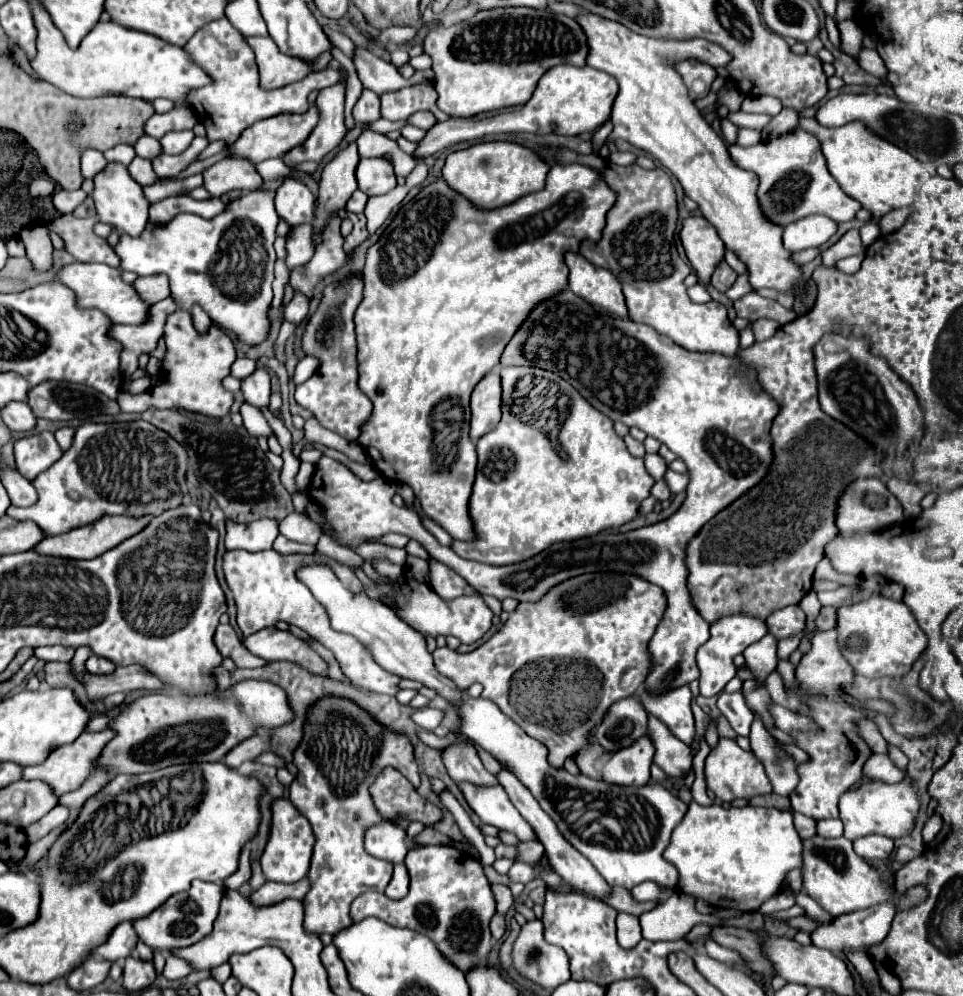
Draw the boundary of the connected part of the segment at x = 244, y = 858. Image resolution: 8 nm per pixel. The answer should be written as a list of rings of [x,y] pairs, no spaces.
[[[250,844],[244,846],[244,850],[240,852],[238,870],[224,880],[224,888],[226,890],[238,890],[244,882],[248,882],[252,870],[250,870]]]

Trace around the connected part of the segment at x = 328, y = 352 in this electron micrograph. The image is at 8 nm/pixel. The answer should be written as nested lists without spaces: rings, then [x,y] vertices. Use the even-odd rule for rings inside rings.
[[[354,274],[350,280],[342,284],[328,284],[324,288],[322,302],[316,312],[310,316],[304,334],[302,334],[302,350],[308,356],[320,360],[314,376],[296,388],[296,402],[310,410],[318,422],[340,434],[346,440],[356,440],[360,434],[360,426],[368,420],[372,402],[358,388],[358,360],[356,360],[356,332],[354,332],[354,312],[362,302],[362,276]]]

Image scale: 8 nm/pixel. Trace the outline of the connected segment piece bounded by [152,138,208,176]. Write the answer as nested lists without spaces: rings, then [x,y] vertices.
[[[194,138],[192,144],[176,154],[176,156],[170,156],[170,154],[160,154],[156,158],[152,158],[152,168],[158,176],[170,176],[170,174],[178,174],[182,170],[186,170],[190,164],[194,164],[198,160],[198,154],[208,146],[208,140],[206,138]]]

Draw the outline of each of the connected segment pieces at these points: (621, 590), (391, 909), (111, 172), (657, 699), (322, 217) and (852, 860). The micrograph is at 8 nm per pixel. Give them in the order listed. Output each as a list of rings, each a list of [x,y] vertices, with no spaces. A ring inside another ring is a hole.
[[[594,572],[570,578],[550,590],[540,602],[522,602],[510,614],[508,622],[480,648],[468,654],[458,654],[450,648],[436,648],[432,652],[434,666],[440,674],[454,680],[460,690],[470,688],[474,682],[484,686],[482,698],[492,700],[498,708],[510,716],[528,736],[534,736],[548,748],[548,760],[554,768],[564,768],[564,760],[576,752],[578,748],[586,746],[586,734],[602,720],[602,714],[618,700],[636,694],[650,670],[648,660],[648,642],[664,616],[668,606],[666,592],[648,580],[642,580],[636,574],[622,574],[622,572]],[[545,659],[557,666],[568,664],[572,660],[588,660],[592,662],[592,674],[582,674],[576,668],[568,666],[562,672],[554,674],[534,674],[537,669],[545,669]]]
[[[424,846],[408,852],[406,868],[410,874],[410,892],[402,900],[390,900],[384,894],[372,892],[358,896],[350,910],[352,922],[374,916],[390,926],[422,932],[464,974],[482,966],[492,948],[488,922],[496,912],[496,900],[482,864],[454,846]]]
[[[108,162],[98,176],[94,176],[94,190],[92,190],[92,200],[96,204],[98,220],[104,224],[114,226],[120,232],[126,232],[130,236],[140,236],[146,220],[148,220],[148,202],[142,196],[142,186],[130,176],[128,168],[120,162]]]
[[[688,686],[672,690],[664,696],[640,694],[640,700],[648,714],[656,716],[666,728],[684,744],[692,744],[695,737],[694,716],[692,716],[692,692]]]
[[[350,142],[344,150],[340,150],[322,170],[320,192],[318,192],[318,206],[316,206],[316,220],[314,220],[314,242],[320,242],[320,230],[324,228],[328,214],[336,212],[346,206],[356,186],[356,166],[358,166],[358,146]]]
[[[814,836],[808,840],[802,840],[804,844],[804,892],[812,896],[832,918],[838,918],[842,914],[866,910],[874,904],[892,904],[896,912],[910,910],[914,904],[926,898],[926,888],[922,884],[908,888],[906,892],[898,892],[890,882],[884,880],[884,876],[872,868],[866,860],[862,860],[848,838],[822,838]]]

